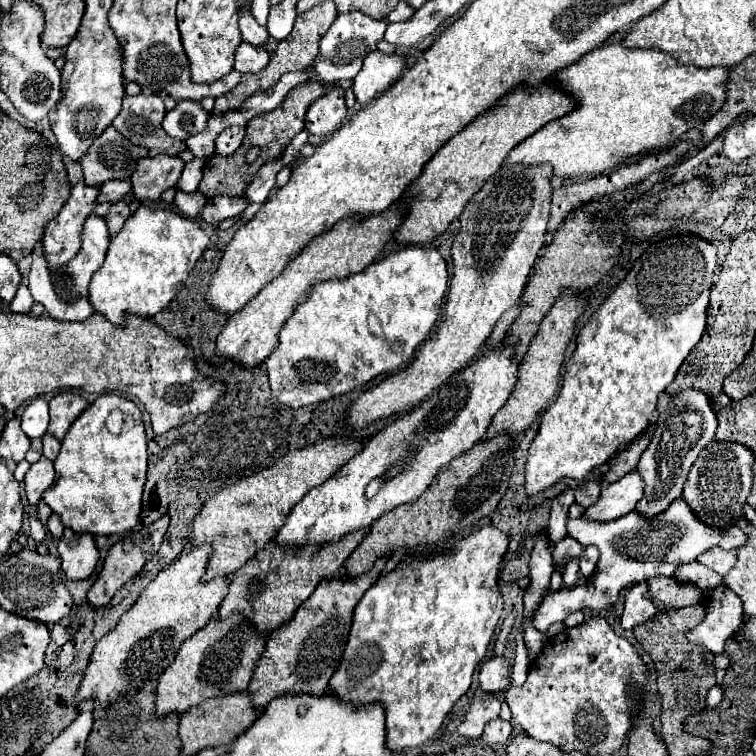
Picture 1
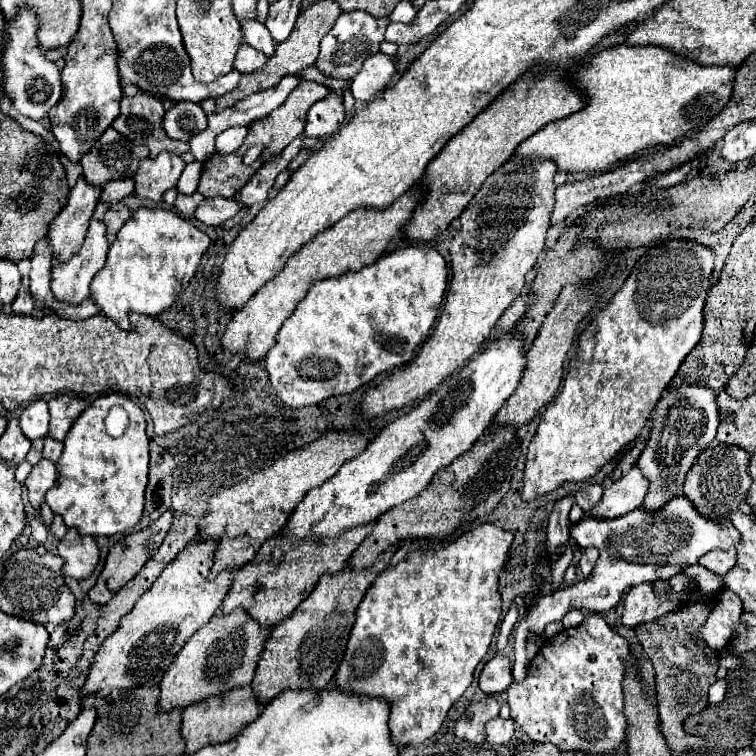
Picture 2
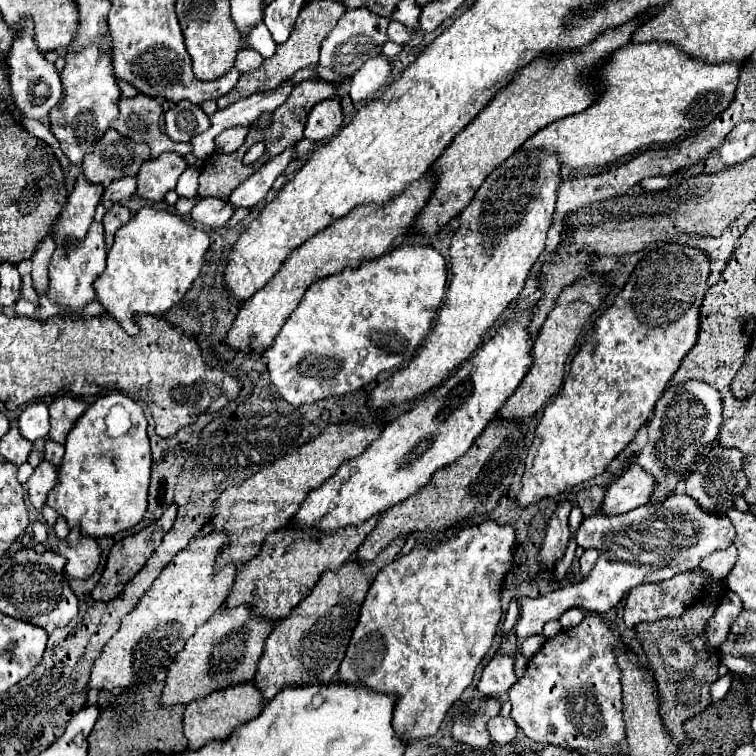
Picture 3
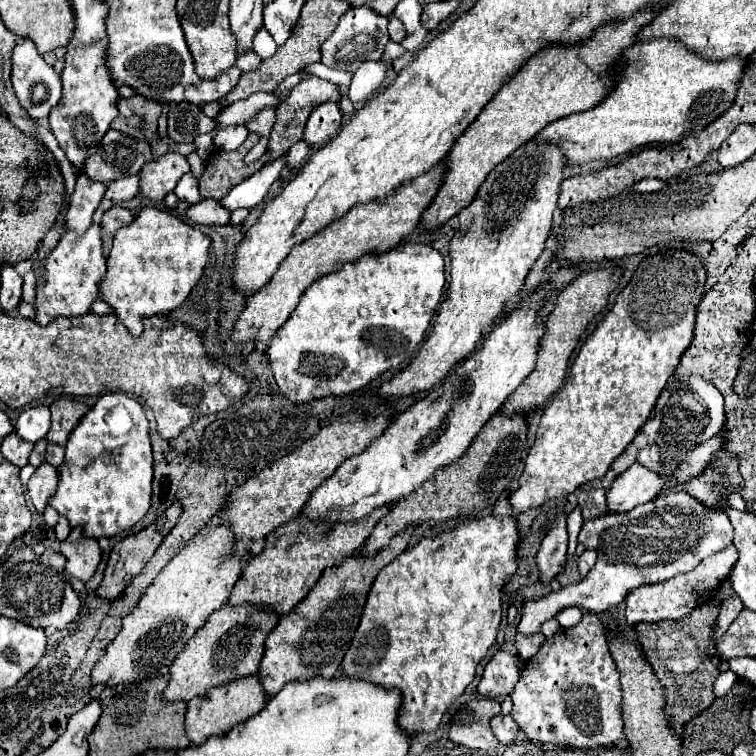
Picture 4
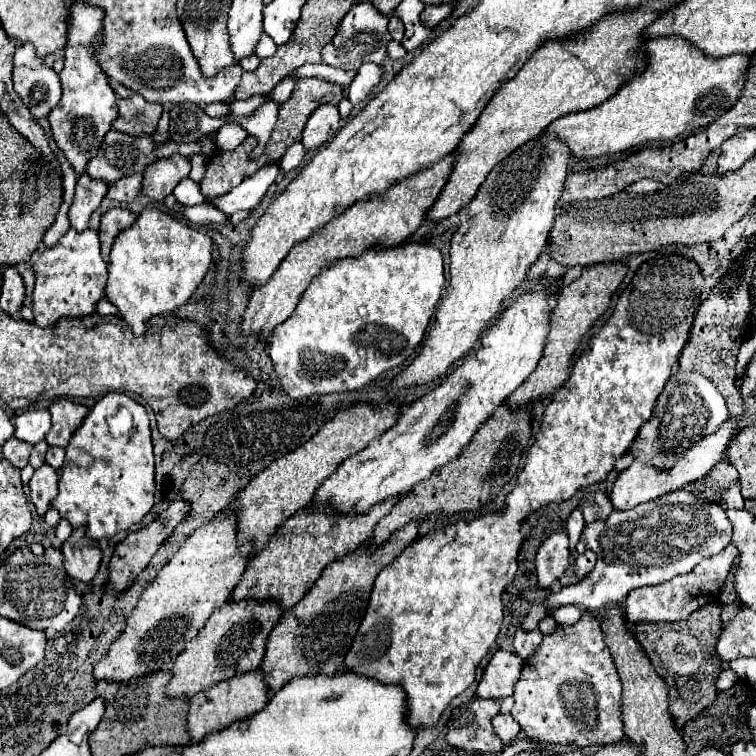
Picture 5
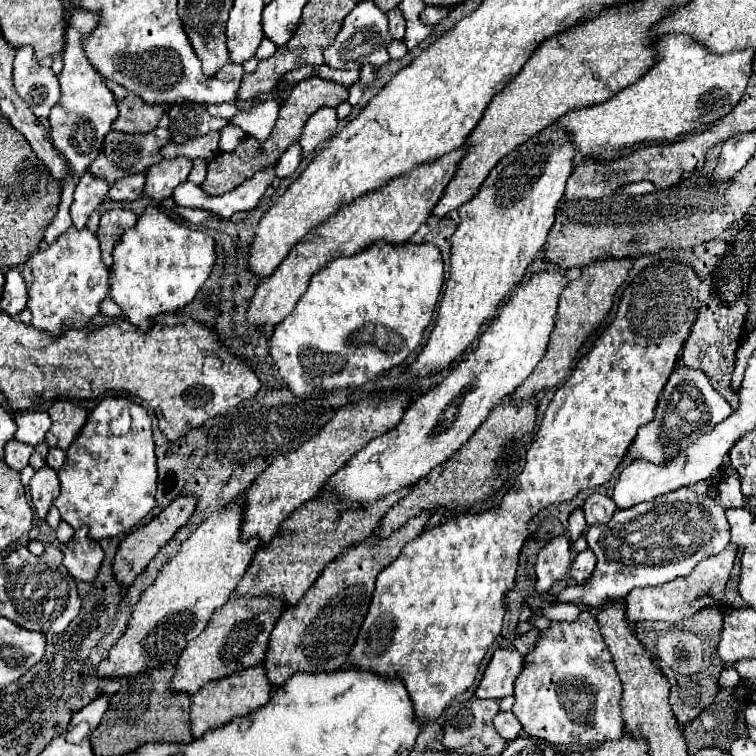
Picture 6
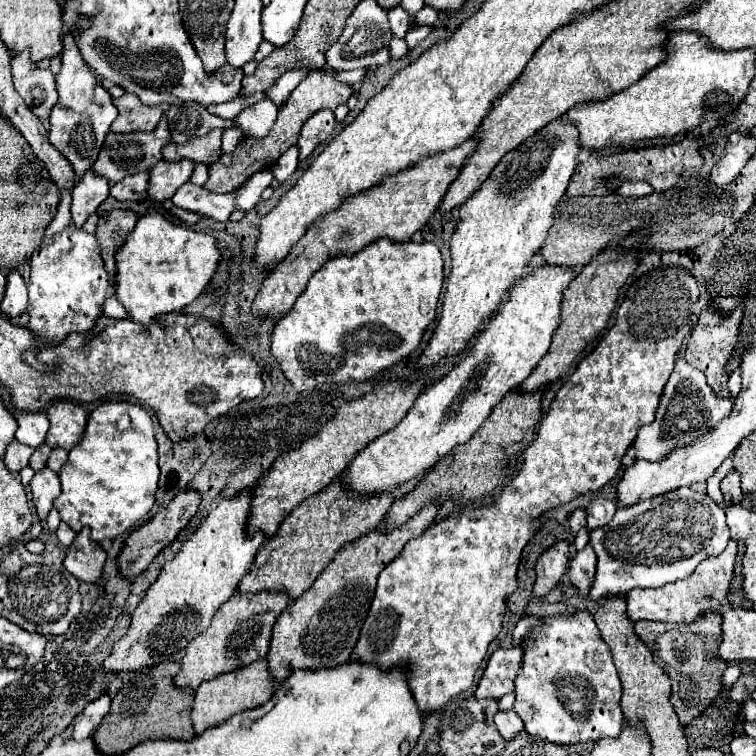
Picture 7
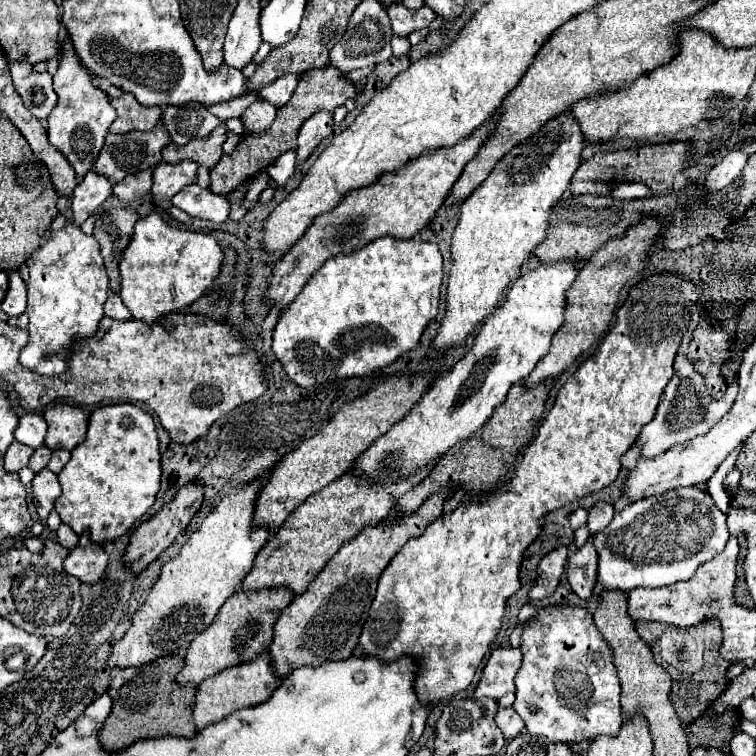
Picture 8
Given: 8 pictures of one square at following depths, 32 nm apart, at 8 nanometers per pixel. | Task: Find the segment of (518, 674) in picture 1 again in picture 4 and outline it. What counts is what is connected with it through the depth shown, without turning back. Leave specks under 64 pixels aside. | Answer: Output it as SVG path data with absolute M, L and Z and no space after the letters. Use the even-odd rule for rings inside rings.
M674 490L666 492L664 496L658 496L656 500L650 500L648 504L636 506L630 512L604 514L604 516L590 518L582 524L578 542L584 544L586 548L592 548L598 552L596 566L578 584L562 586L560 590L550 592L540 600L522 600L522 610L520 610L522 614L520 614L520 622L518 622L518 632L522 636L541 632L542 624L546 620L556 618L558 612L562 612L564 608L570 608L570 606L580 606L580 608L584 608L588 612L596 612L596 614L606 612L606 610L618 606L630 590L634 590L642 584L658 584L658 582L664 582L676 574L694 570L702 562L702 558L730 546L732 538L734 538L734 528L732 528L724 510L716 512L714 508L704 508L704 506L700 506L698 500L688 496L688 492L674 492Z

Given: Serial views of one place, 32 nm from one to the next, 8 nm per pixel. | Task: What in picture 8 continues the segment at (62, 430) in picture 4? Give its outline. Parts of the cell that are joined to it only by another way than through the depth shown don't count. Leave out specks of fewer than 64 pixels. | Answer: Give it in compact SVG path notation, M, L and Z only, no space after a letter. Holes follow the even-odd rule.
M56 404L44 412L44 418L48 422L46 446L52 450L56 448L72 450L86 436L88 416L80 406Z

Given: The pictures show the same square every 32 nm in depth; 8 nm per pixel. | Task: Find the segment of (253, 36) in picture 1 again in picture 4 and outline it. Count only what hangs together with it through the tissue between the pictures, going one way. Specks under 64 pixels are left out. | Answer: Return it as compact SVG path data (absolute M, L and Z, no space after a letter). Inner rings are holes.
M260 28L260 30L254 34L252 50L254 50L260 58L270 58L270 56L276 52L276 42L274 42L272 36L266 32L266 28Z

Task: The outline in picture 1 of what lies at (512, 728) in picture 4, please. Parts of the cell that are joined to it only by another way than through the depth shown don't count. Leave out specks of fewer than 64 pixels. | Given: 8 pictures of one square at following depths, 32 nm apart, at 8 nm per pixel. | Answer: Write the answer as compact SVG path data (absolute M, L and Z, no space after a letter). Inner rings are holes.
M492 720L484 726L484 732L482 732L482 742L488 744L488 746L494 746L494 744L506 744L510 740L510 734L512 734L512 724L510 722L504 722L504 720Z

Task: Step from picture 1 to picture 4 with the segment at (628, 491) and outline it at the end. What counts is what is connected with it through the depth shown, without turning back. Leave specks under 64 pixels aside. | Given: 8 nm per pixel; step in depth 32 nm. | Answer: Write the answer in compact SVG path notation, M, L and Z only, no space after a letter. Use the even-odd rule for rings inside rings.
M634 462L626 472L622 472L606 494L606 506L610 514L628 512L648 500L654 500L664 488L664 482L658 480L654 472Z

